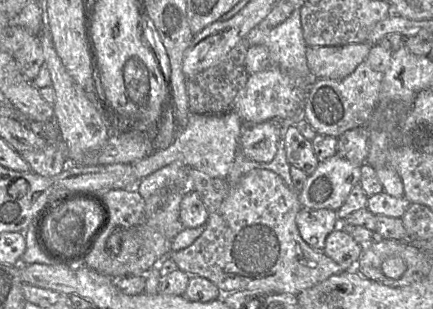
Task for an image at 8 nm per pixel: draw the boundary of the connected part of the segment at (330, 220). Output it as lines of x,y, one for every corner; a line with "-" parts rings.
303,208
296,215
296,224
302,239
314,250
324,251
327,236
343,220
338,220
331,209

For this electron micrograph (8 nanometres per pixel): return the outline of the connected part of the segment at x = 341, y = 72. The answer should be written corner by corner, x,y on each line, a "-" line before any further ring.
367,42
344,46
307,46
307,66
314,79
341,80
366,60
371,47

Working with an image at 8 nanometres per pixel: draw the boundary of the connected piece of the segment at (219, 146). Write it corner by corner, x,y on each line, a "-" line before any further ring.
229,110
223,114
190,113
185,127
179,128
179,131
171,145
165,149
155,150
149,156
135,163
131,163
133,172
136,178
141,181
149,174
168,164
173,162
181,162
183,165
193,167
210,177
225,179
235,158
238,140
241,134
241,123
242,121
239,116
232,110

